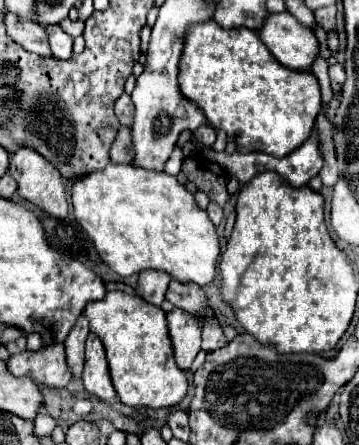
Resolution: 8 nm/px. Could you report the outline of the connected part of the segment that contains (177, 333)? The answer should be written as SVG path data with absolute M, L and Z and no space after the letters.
M175 308L167 314L167 328L173 344L175 364L183 372L187 372L197 352L201 350L201 330L195 318L189 312L183 312L181 308Z

